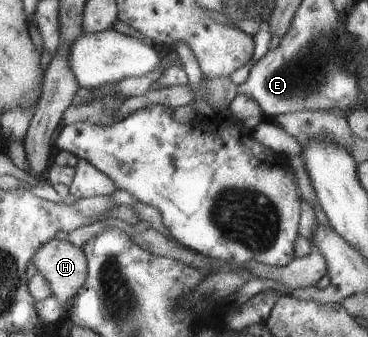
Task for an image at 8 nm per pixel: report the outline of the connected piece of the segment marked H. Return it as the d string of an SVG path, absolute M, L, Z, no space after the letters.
M53 238L44 243L32 262L49 283L52 295L62 304L76 296L88 274L83 250L67 240Z

